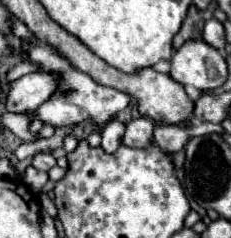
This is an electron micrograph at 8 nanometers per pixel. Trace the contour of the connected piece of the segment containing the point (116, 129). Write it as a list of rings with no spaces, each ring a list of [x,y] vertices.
[[[117,119],[109,121],[109,123],[103,127],[103,131],[101,131],[101,137],[103,137],[103,139],[101,139],[101,149],[103,149],[105,153],[115,153],[117,147],[121,145],[123,133],[125,133],[125,125],[123,125],[121,121],[117,121]]]

